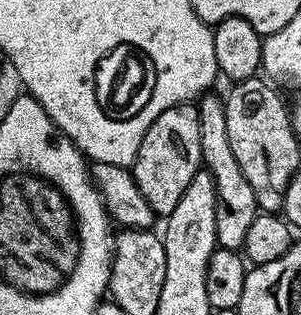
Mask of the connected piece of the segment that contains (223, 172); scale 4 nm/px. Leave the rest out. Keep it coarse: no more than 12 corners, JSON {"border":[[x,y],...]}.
{"border":[[225,102],[196,105],[204,171],[217,191],[215,234],[240,249],[259,215],[227,138]]}

